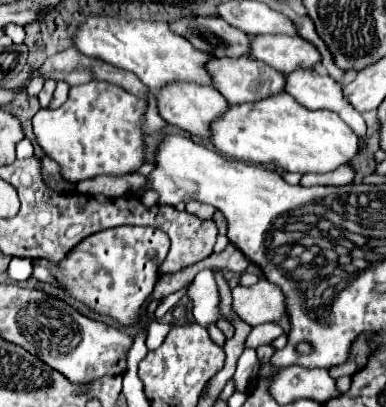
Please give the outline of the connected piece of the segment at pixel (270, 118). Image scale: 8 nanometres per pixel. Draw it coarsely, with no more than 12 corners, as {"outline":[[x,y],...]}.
{"outline":[[280,92],[212,122],[226,156],[332,172],[364,148]]}

